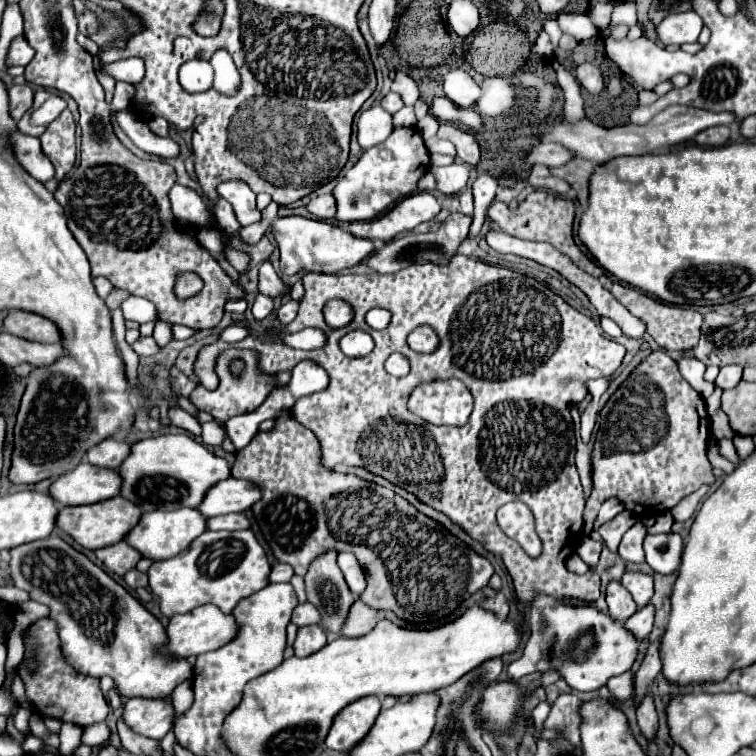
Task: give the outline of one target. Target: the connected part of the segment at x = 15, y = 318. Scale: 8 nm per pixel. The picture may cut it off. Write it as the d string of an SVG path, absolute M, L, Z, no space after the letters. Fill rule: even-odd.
M10 310L4 318L4 330L24 340L60 342L60 332L48 318L24 310Z

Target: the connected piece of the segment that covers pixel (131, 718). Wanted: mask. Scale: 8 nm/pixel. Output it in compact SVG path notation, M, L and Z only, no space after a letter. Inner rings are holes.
M130 698L122 710L122 720L132 732L154 740L162 740L168 734L172 728L172 718L174 708L166 700Z

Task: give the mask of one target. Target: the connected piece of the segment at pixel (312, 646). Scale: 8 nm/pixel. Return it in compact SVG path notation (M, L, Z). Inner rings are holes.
M302 626L298 628L296 642L294 642L294 654L296 656L310 656L318 652L326 644L326 632L320 630L320 626Z

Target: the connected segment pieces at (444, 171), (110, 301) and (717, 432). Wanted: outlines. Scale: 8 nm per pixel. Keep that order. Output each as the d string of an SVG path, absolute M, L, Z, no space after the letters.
M450 164L450 166L430 166L428 170L434 178L436 178L436 190L442 194L456 194L460 190L464 190L468 176L470 176L470 168L468 166L458 166L458 164Z
M112 290L110 296L106 298L106 306L108 306L110 310L114 310L114 308L118 308L118 306L122 304L122 300L126 300L128 296L130 296L130 294L124 292L124 290Z
M721 409L712 416L712 434L714 434L714 438L720 438L720 436L734 438L734 432L728 426L728 416Z

